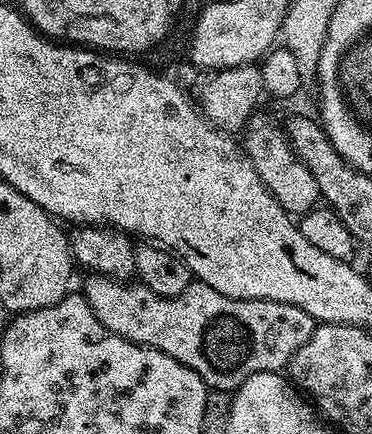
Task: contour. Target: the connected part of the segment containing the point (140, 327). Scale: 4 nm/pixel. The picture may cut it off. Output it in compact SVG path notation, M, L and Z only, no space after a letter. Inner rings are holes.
M101 274L86 278L89 279L83 287L85 299L91 312L95 312L95 320L99 320L103 328L115 332L115 336L123 336L128 342L167 352L167 356L194 370L205 381L206 387L214 390L233 392L253 374L268 370L284 371L302 342L313 335L314 320L303 312L303 308L258 298L223 296L223 292L215 292L215 288L206 282L190 281L189 287L179 296L164 298L137 280L121 281L104 278Z

